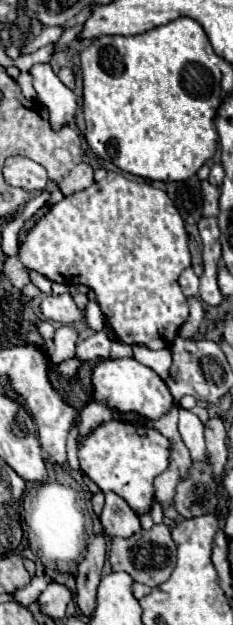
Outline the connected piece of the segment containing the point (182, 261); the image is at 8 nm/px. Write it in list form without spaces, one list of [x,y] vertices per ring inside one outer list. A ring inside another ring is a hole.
[[[108,171],[102,181],[52,205],[20,245],[20,259],[28,269],[42,273],[50,281],[90,287],[96,293],[106,325],[120,343],[144,345],[154,351],[170,349],[178,337],[178,329],[188,319],[188,301],[178,285],[180,273],[190,267],[184,221],[162,189],[130,181],[120,173]]]

